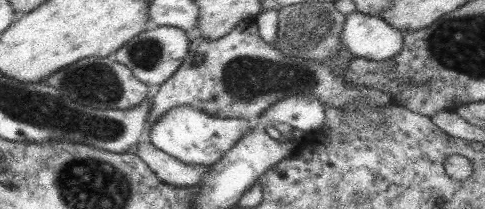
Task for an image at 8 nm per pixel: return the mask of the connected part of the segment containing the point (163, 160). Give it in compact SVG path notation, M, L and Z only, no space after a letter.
M143 139L138 142L135 156L148 166L160 182L177 187L194 187L202 181L202 177L210 171L209 166L192 166L182 164L180 160L168 156Z

